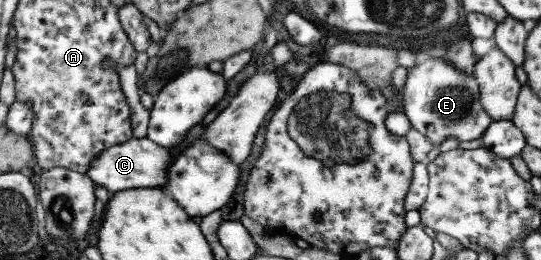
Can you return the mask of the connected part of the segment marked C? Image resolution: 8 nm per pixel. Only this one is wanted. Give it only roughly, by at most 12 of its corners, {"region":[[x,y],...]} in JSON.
{"region":[[133,137],[85,174],[109,192],[162,188],[174,155]]}

